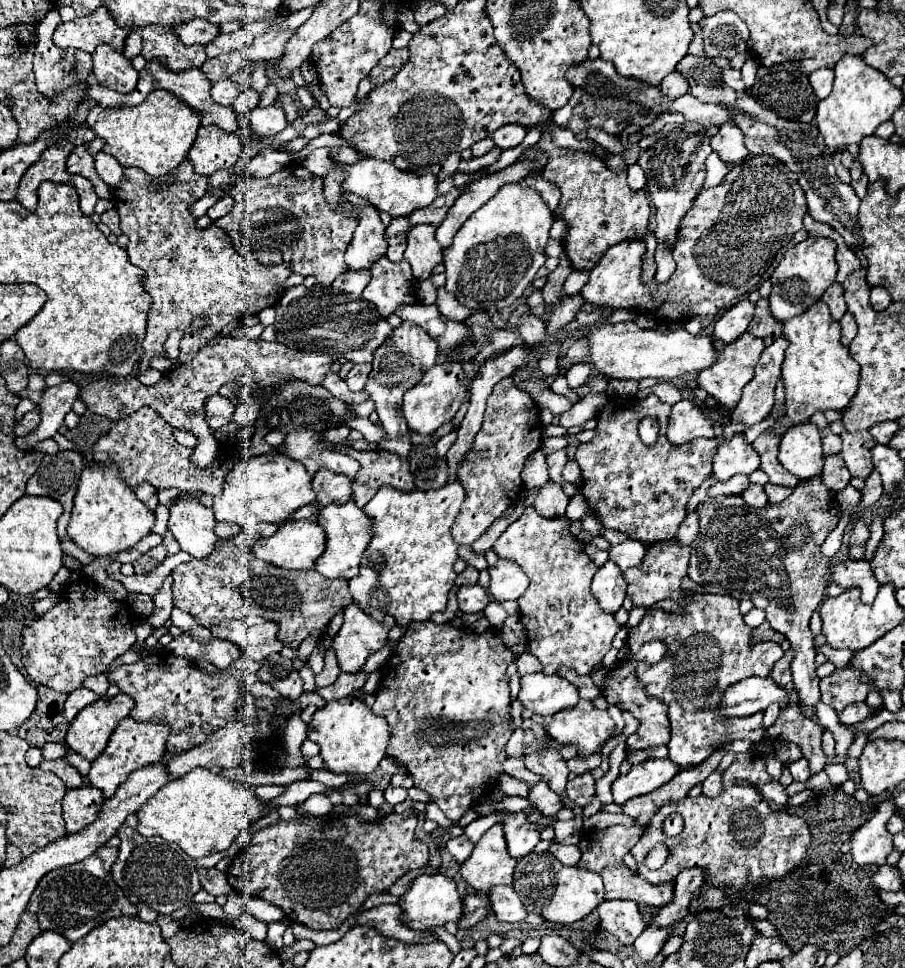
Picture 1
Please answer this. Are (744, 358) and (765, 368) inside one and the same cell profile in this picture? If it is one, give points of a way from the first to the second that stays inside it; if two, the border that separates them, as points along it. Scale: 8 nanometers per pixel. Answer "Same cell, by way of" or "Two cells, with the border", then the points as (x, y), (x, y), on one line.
Two cells, with the border (731, 410), (735, 409), (736, 405), (740, 402), (742, 389), (754, 377), (756, 363), (758, 363), (765, 347)

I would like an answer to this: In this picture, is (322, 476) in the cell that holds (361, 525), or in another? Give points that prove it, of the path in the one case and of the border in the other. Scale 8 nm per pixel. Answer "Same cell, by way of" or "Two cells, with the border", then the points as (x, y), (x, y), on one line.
Two cells, with the border (320, 508), (325, 507), (326, 505), (331, 505), (332, 503), (343, 505), (345, 502), (348, 502), (348, 499), (350, 499), (350, 497), (352, 496)

